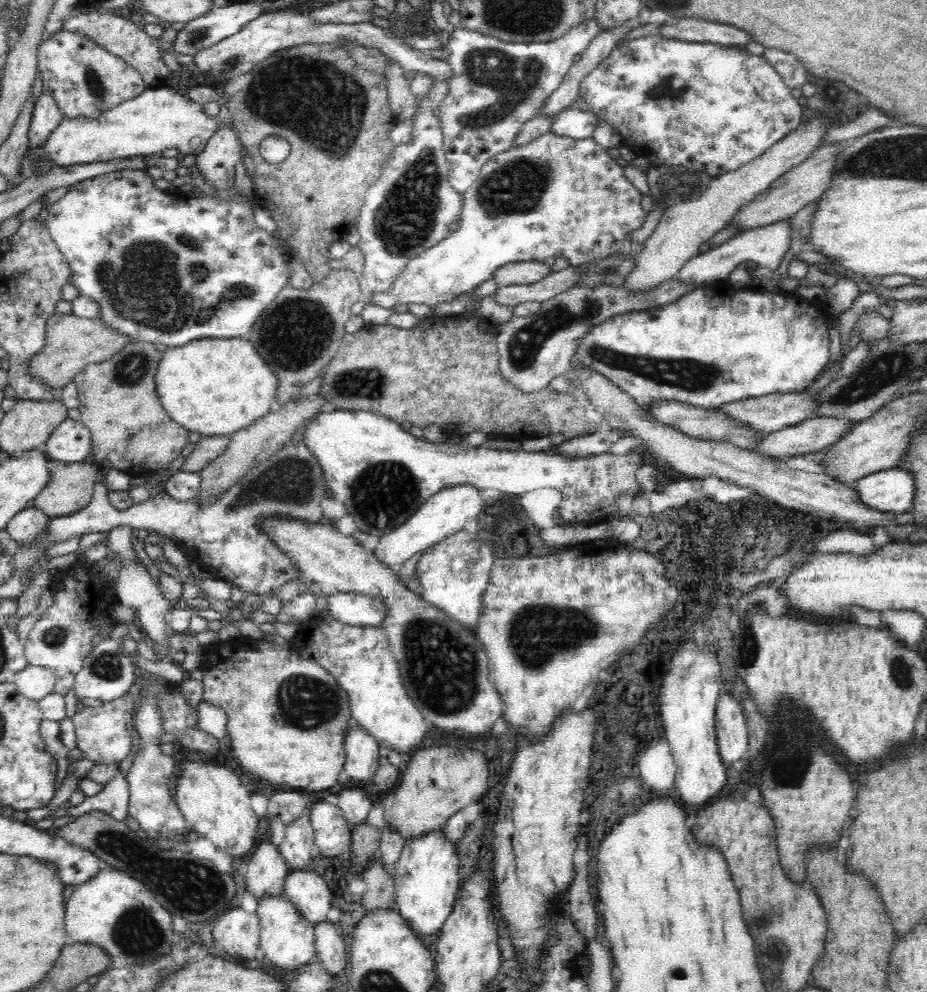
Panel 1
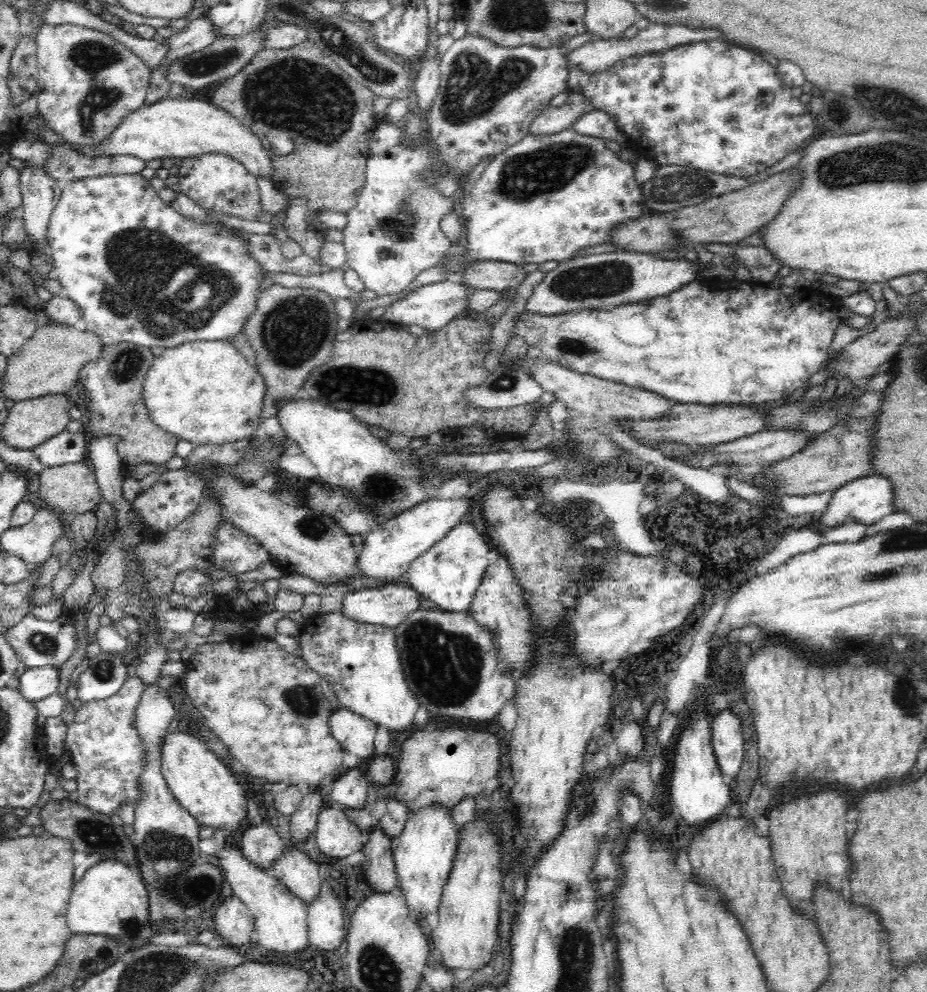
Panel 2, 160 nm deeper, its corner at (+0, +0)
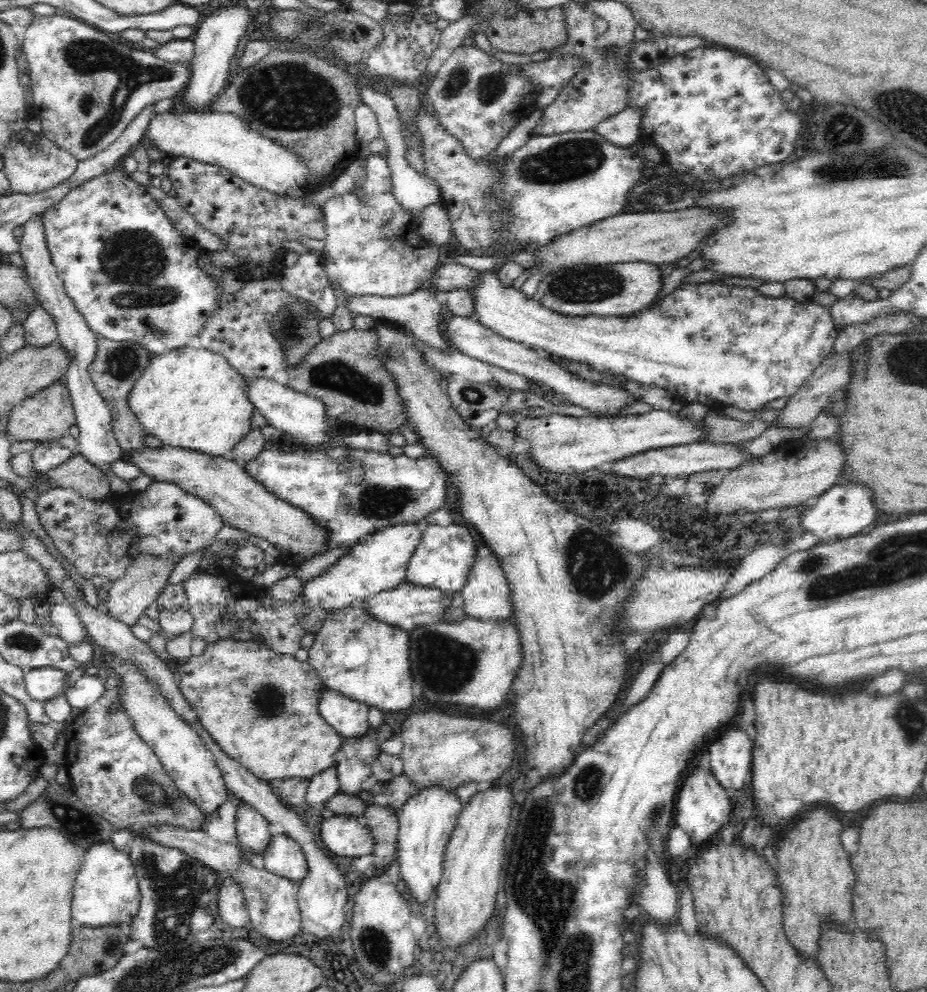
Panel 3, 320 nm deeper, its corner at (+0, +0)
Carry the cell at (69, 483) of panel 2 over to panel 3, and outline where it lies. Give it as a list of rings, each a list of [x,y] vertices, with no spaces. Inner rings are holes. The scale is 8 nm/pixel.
[[[76,452],[60,466],[46,474],[56,487],[76,490],[84,497],[109,497],[110,474],[94,466],[84,455]]]

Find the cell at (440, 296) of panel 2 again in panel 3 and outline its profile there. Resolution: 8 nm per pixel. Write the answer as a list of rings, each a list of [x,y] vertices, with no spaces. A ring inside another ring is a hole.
[[[420,288],[414,292],[392,298],[384,298],[374,295],[348,296],[345,300],[346,310],[353,316],[370,316],[378,322],[387,322],[404,328],[422,341],[422,344],[438,349],[438,351],[450,351],[451,347],[444,341],[442,332],[438,329],[442,320],[442,308],[440,302],[436,301],[436,293],[430,289]]]

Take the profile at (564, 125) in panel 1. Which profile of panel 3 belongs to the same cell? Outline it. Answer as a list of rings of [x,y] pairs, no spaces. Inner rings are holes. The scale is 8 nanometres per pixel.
[[[637,107],[624,109],[620,114],[604,119],[596,128],[596,132],[612,144],[630,147],[640,145],[641,118],[643,110]]]

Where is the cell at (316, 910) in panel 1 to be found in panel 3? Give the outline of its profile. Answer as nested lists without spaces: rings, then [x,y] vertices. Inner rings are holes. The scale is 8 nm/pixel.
[[[284,832],[270,836],[267,850],[262,855],[264,869],[271,874],[286,878],[295,885],[307,876],[307,858],[298,843]]]

